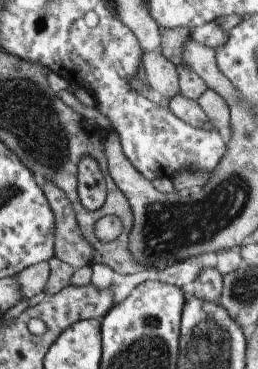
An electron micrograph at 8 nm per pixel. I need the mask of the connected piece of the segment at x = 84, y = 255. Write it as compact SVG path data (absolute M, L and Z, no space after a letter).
M49 179L38 181L40 189L51 207L56 232L54 233L54 257L72 269L93 264L94 248L83 239L69 197Z

